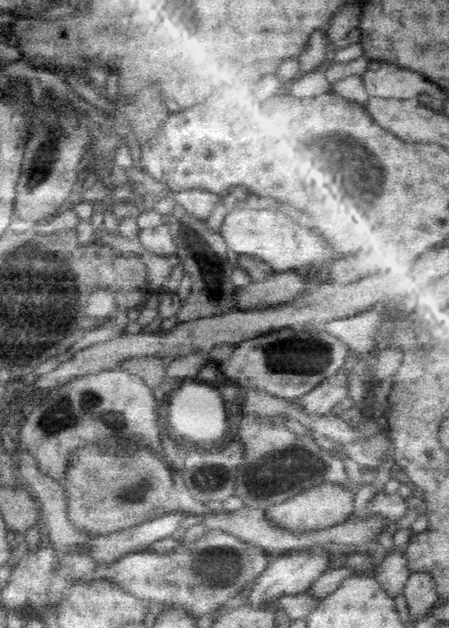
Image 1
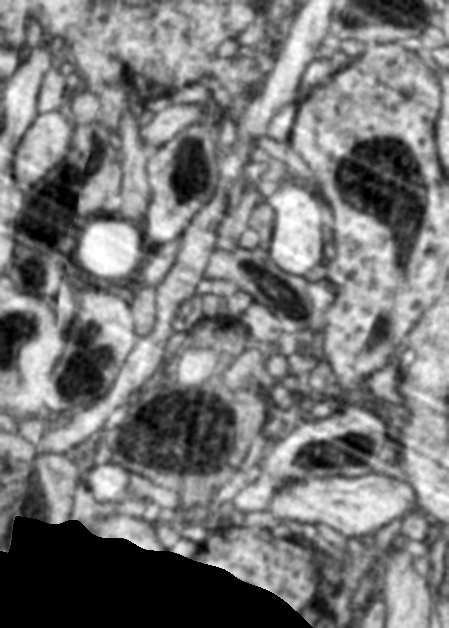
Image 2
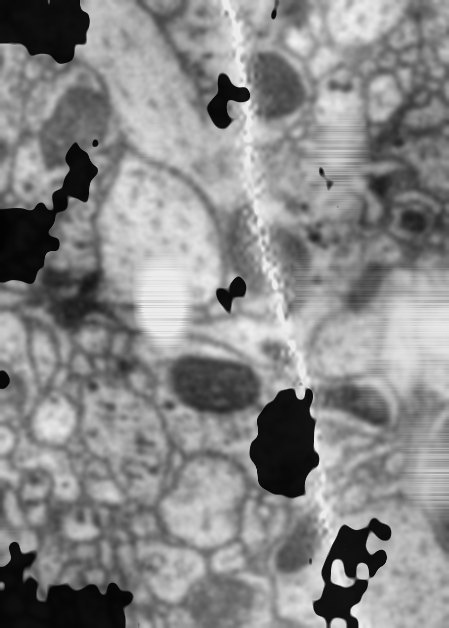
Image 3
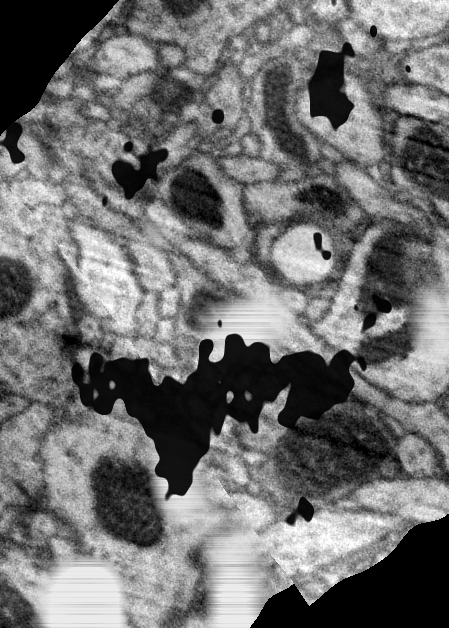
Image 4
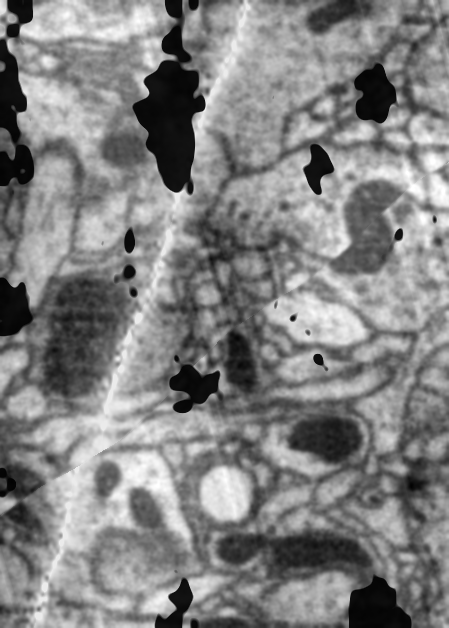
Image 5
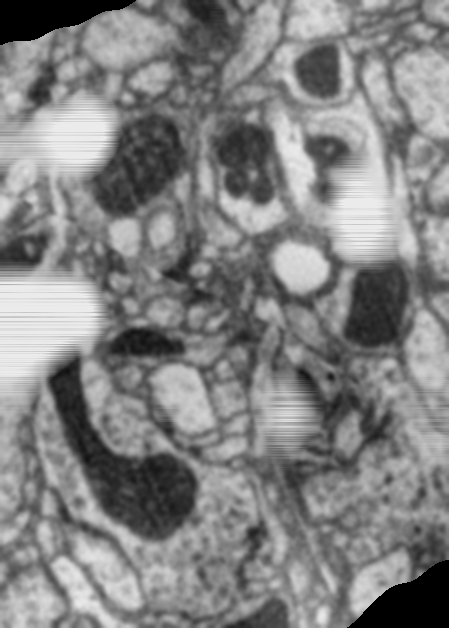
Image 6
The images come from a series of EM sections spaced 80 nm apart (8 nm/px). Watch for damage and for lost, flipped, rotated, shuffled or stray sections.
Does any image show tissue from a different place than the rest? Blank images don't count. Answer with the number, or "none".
3

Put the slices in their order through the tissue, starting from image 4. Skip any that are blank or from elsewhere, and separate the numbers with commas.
4, 5, 1, 2, 6

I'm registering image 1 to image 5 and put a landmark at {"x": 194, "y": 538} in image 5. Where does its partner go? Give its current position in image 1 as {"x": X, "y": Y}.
{"x": 174, "y": 468}

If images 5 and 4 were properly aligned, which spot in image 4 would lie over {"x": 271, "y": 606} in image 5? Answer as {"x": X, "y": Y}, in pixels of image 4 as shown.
{"x": 362, "y": 144}

